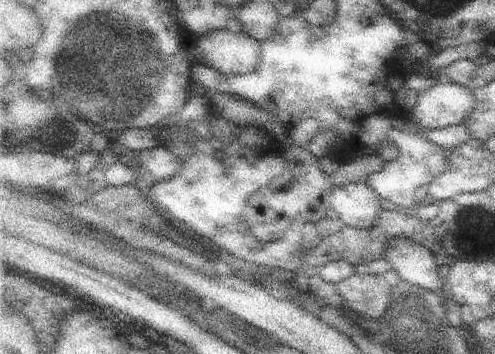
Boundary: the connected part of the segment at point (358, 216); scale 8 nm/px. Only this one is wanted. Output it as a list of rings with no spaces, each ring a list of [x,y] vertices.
[[[367,182],[333,185],[331,187],[331,207],[339,214],[344,225],[355,229],[372,229],[383,211],[380,205],[381,196]]]

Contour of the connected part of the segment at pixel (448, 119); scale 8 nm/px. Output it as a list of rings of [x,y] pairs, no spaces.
[[[452,81],[439,82],[420,93],[410,117],[428,132],[464,122],[473,108],[474,97],[469,88]]]

